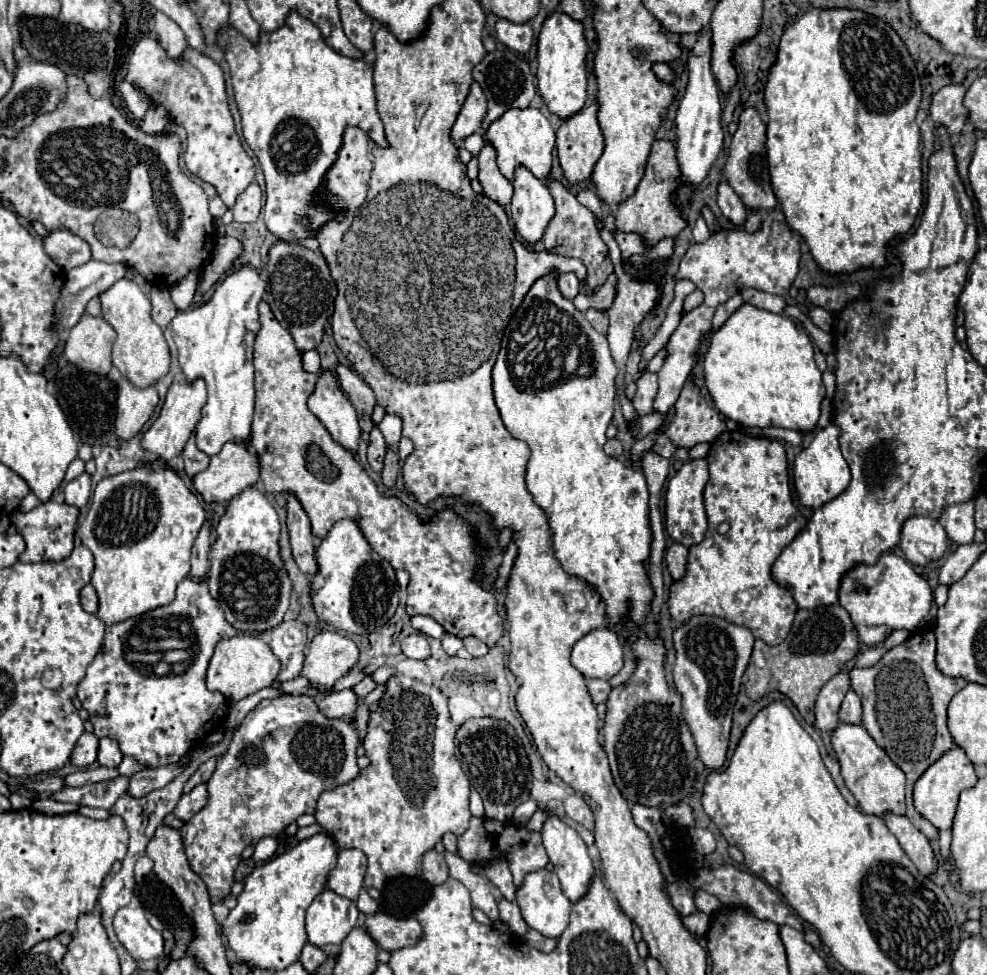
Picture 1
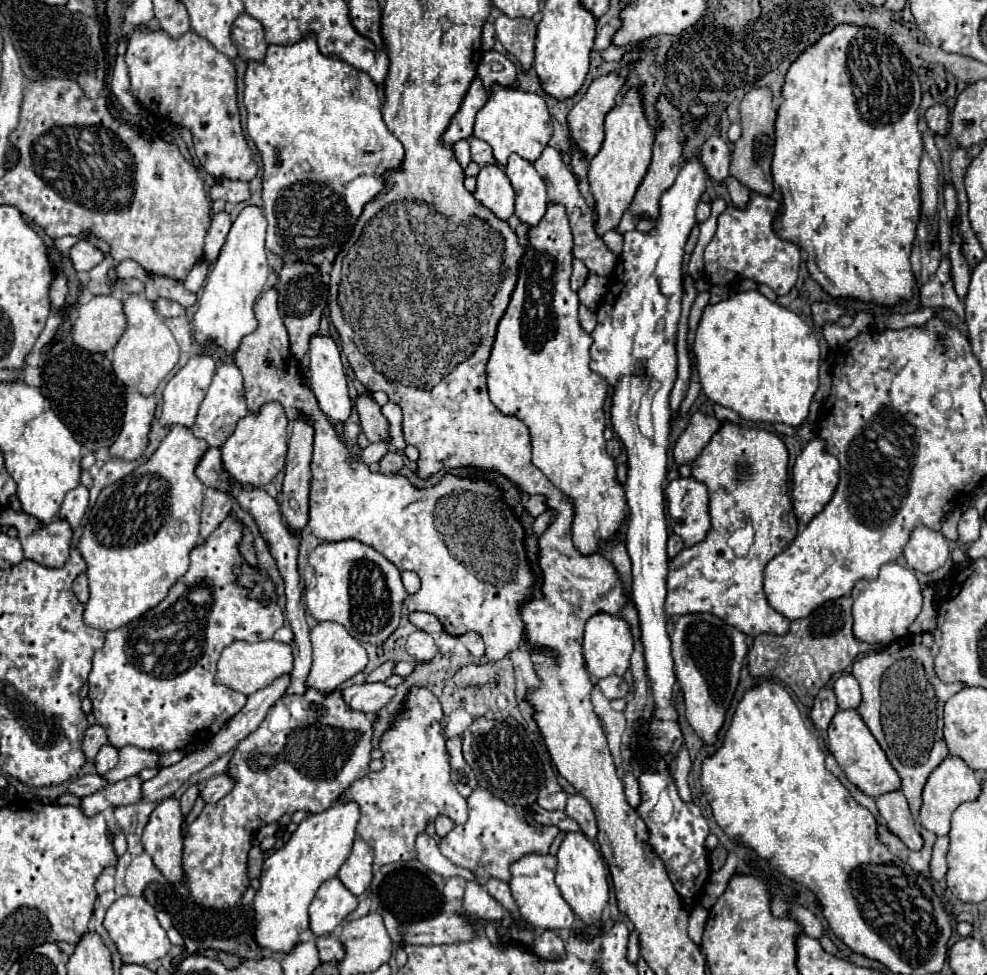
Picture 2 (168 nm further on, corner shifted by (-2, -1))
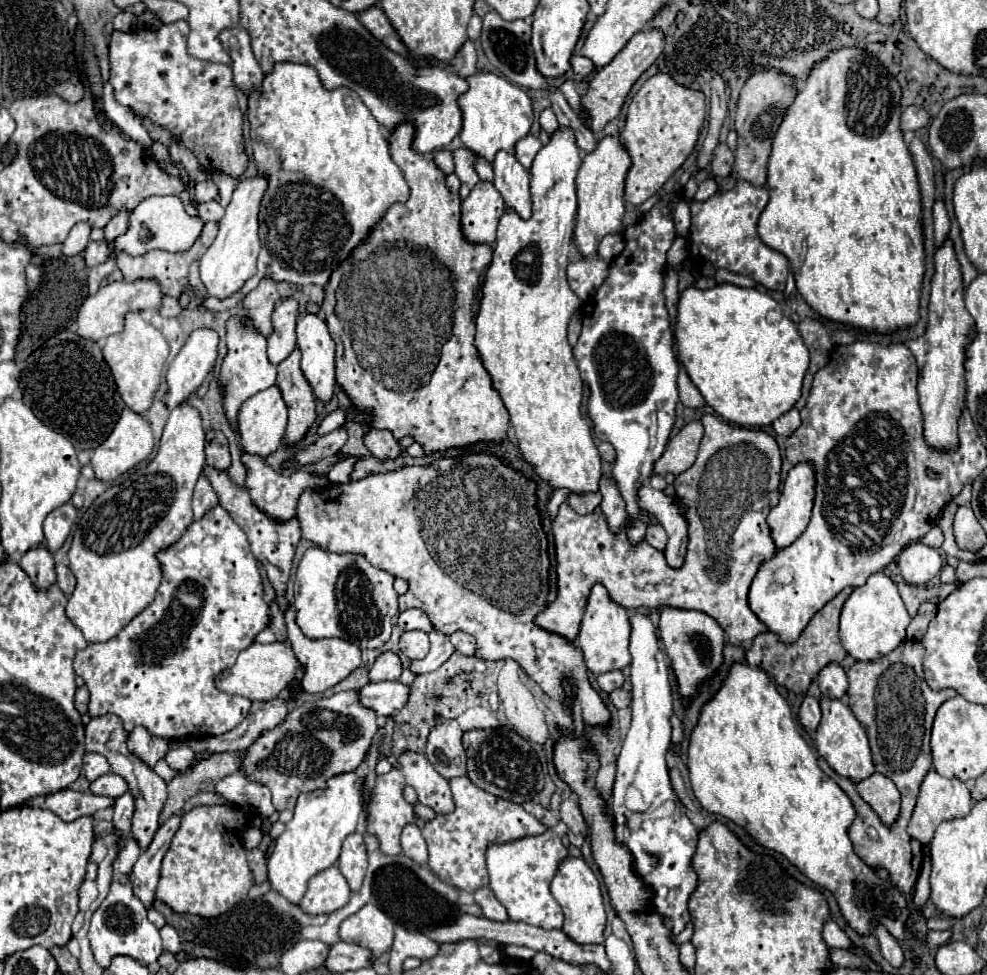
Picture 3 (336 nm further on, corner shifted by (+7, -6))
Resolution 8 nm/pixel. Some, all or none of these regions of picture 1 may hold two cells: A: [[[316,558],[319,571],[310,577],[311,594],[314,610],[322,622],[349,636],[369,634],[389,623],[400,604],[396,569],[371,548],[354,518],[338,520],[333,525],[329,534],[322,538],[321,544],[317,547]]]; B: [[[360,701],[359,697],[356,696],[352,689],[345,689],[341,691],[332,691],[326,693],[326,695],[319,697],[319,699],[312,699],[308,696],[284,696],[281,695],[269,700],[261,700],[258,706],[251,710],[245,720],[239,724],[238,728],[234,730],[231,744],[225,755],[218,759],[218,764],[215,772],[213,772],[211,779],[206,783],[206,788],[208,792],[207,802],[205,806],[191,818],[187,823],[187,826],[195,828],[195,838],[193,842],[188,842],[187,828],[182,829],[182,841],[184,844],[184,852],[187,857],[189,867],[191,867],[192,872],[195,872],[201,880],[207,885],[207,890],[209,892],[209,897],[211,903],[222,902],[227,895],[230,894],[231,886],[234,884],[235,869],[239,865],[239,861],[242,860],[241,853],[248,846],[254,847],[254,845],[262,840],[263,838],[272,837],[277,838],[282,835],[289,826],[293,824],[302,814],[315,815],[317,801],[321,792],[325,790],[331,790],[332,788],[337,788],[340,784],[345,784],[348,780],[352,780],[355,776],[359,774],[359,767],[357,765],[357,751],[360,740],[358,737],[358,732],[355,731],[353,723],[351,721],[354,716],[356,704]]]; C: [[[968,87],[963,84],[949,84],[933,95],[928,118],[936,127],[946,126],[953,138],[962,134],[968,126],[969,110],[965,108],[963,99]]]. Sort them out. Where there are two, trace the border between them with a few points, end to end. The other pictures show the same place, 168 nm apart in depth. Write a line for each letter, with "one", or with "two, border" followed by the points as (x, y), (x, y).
A: one
B: two, border (316, 699), (316, 707), (326, 717), (341, 717), (350, 720)
C: one

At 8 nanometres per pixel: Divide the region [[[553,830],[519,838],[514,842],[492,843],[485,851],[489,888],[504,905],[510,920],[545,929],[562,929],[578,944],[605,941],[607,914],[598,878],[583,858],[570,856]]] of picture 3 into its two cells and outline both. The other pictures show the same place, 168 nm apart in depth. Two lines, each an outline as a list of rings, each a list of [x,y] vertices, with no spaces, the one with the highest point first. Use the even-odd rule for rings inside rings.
[[[546,829],[544,834],[519,838],[514,842],[492,843],[488,851],[485,851],[489,888],[506,908],[509,919],[514,922],[524,922],[545,929],[563,927],[564,913],[551,894],[550,884],[558,863],[569,856],[569,850],[552,831]]]
[[[566,856],[558,863],[558,869],[551,880],[550,890],[556,902],[562,908],[564,921],[562,931],[578,944],[600,944],[605,941],[607,914],[598,878],[583,858]]]

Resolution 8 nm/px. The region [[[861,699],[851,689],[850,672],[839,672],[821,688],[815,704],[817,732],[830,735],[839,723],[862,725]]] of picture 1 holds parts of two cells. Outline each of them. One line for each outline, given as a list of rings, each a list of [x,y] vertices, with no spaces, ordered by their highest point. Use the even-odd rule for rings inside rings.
[[[839,672],[821,688],[815,704],[815,724],[817,732],[830,735],[840,723],[838,713],[844,696],[851,690],[850,672]]]
[[[853,689],[844,696],[838,713],[840,723],[862,725],[863,710],[861,699]]]

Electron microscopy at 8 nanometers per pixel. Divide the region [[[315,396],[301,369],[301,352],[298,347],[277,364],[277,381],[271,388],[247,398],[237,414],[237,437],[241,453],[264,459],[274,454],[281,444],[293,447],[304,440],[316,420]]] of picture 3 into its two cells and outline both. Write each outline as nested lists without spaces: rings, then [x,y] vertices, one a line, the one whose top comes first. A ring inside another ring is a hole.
[[[298,347],[284,360],[277,364],[276,386],[287,407],[288,423],[283,444],[296,446],[304,440],[308,430],[316,420],[315,396],[304,378],[301,369],[301,352]]]
[[[274,385],[247,398],[237,414],[237,437],[241,453],[260,456],[264,459],[274,454],[283,444],[288,423],[288,411],[280,388]]]

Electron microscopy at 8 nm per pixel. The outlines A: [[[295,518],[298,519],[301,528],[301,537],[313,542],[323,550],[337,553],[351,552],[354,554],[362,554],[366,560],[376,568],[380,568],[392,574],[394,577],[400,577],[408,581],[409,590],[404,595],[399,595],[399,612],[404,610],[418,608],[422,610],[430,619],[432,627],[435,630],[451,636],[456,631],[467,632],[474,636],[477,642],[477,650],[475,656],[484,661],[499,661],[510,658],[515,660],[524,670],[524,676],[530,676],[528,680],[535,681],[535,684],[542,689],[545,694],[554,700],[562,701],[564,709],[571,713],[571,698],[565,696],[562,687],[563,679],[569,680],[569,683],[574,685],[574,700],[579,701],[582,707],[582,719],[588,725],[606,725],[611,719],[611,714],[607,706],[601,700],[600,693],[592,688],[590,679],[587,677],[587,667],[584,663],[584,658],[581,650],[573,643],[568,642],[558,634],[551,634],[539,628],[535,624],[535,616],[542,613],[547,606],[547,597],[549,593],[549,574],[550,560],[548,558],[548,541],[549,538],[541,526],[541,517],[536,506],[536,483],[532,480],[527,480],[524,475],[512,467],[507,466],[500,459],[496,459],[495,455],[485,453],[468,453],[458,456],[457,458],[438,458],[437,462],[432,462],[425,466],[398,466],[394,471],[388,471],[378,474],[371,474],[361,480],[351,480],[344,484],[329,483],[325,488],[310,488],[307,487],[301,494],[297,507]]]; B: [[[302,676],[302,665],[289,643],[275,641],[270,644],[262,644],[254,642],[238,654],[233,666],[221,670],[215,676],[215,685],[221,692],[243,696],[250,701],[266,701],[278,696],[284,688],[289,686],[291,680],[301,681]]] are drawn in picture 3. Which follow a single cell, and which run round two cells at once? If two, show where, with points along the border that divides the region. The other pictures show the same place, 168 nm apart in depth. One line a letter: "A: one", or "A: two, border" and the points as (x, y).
A: one
B: one

